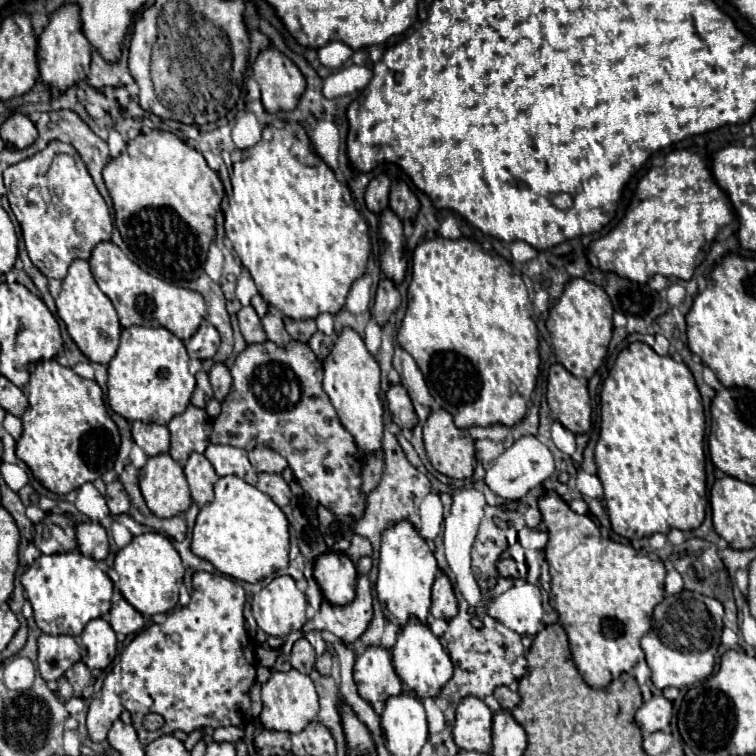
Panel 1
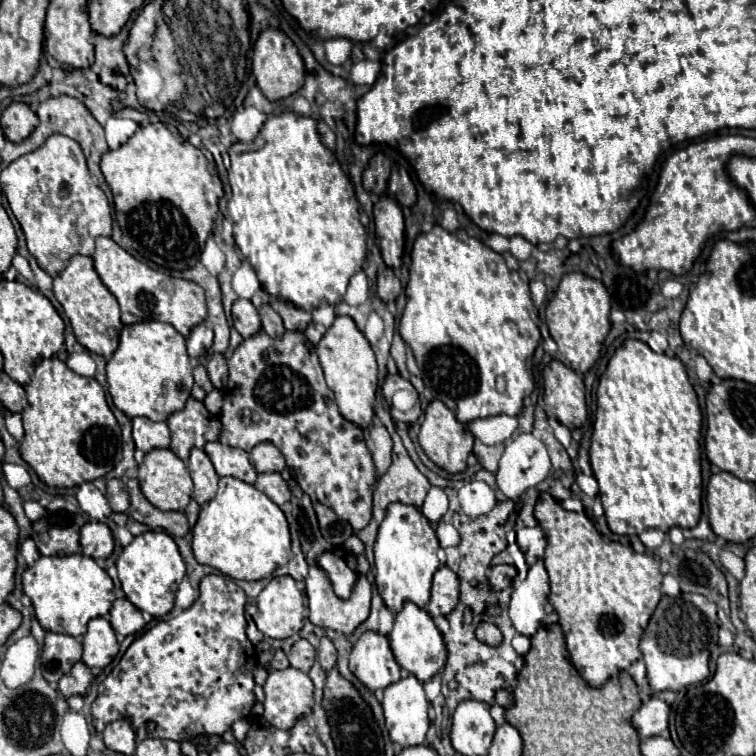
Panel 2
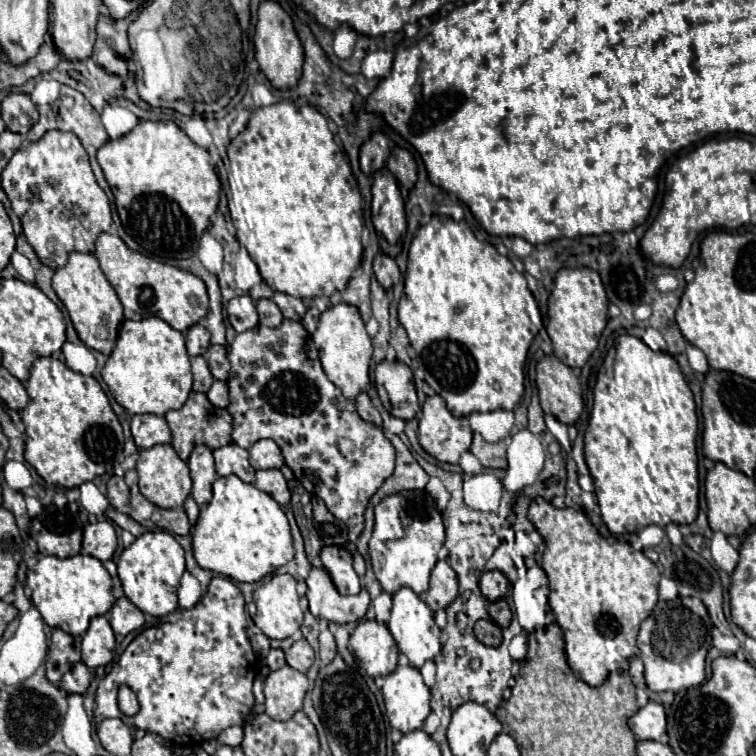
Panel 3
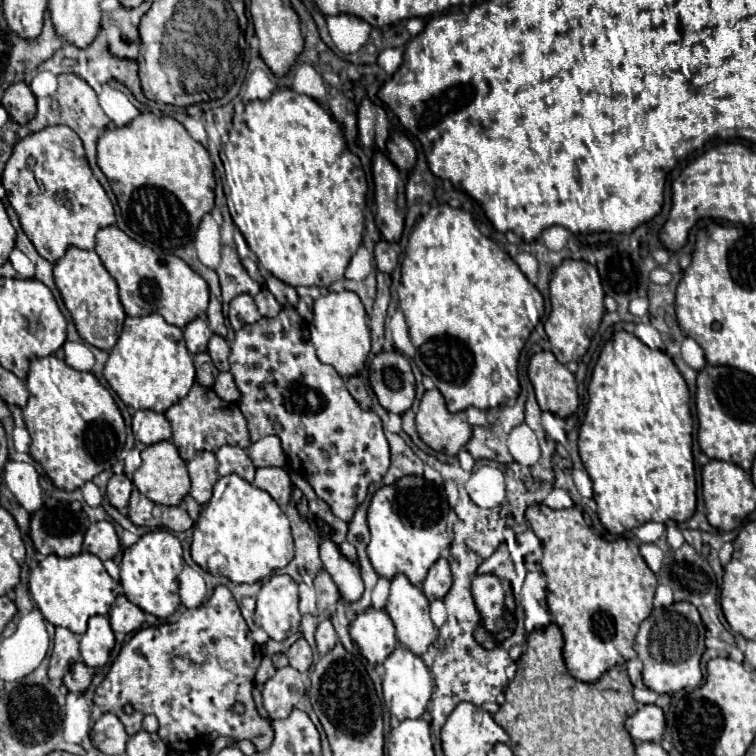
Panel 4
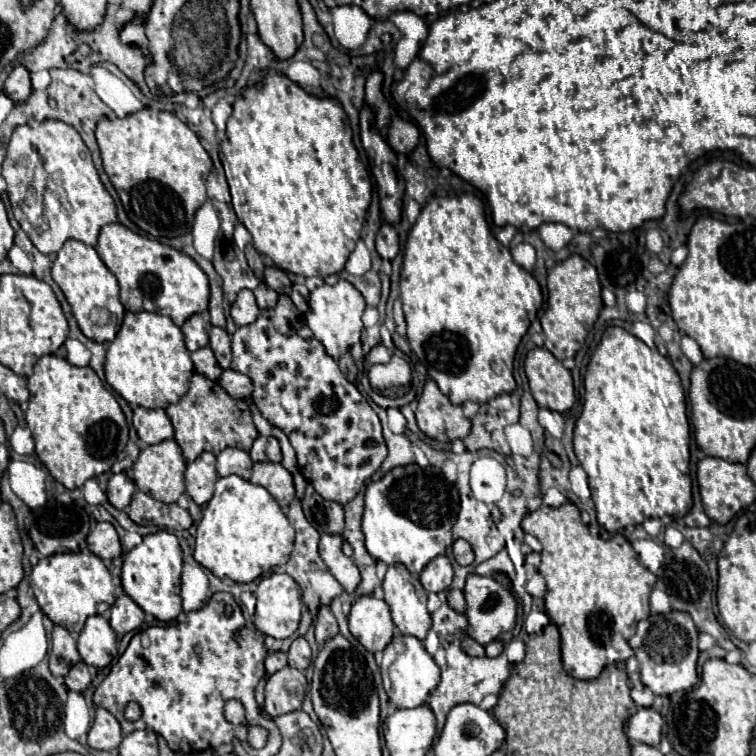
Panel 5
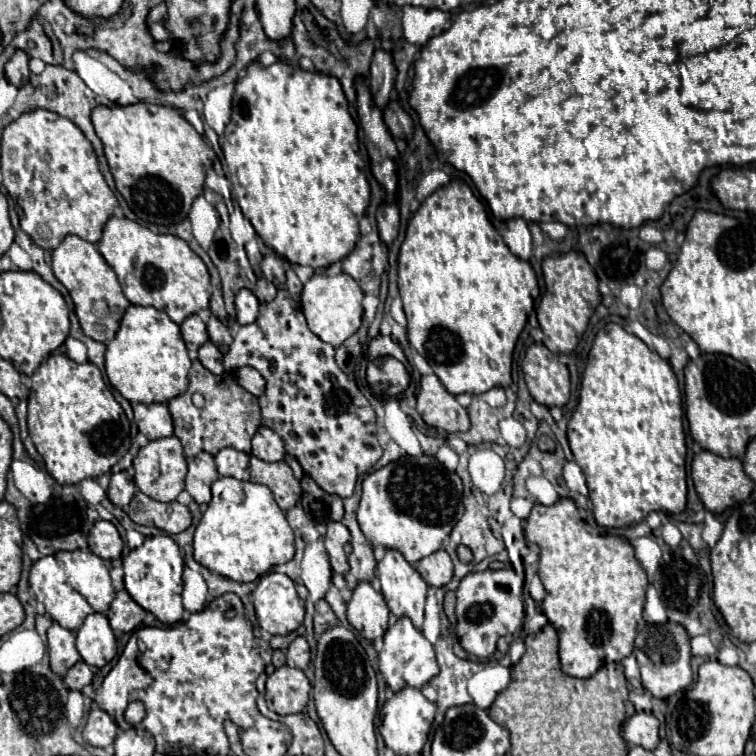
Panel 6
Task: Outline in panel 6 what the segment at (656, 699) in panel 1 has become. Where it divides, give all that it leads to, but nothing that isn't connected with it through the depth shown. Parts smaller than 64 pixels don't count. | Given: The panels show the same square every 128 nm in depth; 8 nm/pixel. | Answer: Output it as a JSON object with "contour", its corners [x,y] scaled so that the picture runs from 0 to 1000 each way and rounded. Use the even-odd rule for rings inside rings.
{"contour":[[[841,942],[833,952],[825,955],[823,960],[823,974],[831,984],[849,987],[854,992],[865,992],[873,981],[870,976],[870,950],[857,942]]]}

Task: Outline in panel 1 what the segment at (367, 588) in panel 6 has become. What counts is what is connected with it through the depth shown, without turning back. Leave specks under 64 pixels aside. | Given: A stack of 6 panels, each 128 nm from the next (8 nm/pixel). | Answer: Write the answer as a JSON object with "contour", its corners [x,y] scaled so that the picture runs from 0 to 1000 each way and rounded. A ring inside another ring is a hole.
{"contour":[[[500,854],[484,857],[471,870],[468,902],[474,907],[474,918],[492,934],[532,915],[532,902],[519,881],[516,862]]]}

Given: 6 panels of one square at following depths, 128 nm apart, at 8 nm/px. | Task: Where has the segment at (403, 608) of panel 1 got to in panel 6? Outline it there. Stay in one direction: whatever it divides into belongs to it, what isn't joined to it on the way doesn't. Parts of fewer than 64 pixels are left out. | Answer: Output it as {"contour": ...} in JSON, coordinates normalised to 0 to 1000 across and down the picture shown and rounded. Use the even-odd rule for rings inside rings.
{"contour":[[[532,603],[495,622],[479,638],[474,693],[492,722],[526,728],[542,746],[579,730],[611,683],[611,638],[587,622],[574,606]]]}

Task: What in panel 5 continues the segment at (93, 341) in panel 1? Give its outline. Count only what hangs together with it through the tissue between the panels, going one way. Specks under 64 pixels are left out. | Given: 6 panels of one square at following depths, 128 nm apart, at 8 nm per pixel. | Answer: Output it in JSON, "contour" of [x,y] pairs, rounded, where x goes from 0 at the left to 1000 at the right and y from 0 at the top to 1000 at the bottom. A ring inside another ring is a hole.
{"contour":[[[90,317],[69,349],[69,368],[85,386],[90,402],[95,405],[95,415],[108,442],[116,450],[124,450],[130,455],[148,452],[159,437],[159,429],[164,421],[164,405],[159,402],[156,370],[132,344],[127,331],[111,320]]]}

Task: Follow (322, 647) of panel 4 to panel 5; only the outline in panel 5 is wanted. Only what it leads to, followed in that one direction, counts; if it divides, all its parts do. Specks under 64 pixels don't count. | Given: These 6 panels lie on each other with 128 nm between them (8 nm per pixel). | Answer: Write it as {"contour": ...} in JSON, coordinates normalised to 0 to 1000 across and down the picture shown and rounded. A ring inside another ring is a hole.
{"contour":[[[423,802],[421,817],[418,817],[418,849],[423,854],[429,854],[431,847],[437,847],[444,839],[447,839],[447,823],[444,823],[442,812],[437,810],[434,802]]]}

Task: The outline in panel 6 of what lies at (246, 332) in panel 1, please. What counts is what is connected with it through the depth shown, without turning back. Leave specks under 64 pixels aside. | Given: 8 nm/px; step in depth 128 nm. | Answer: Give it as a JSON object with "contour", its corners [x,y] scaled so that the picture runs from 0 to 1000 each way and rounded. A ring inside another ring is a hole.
{"contour":[[[317,384],[312,389],[312,426],[320,429],[333,429],[341,418],[341,397],[333,384]]]}

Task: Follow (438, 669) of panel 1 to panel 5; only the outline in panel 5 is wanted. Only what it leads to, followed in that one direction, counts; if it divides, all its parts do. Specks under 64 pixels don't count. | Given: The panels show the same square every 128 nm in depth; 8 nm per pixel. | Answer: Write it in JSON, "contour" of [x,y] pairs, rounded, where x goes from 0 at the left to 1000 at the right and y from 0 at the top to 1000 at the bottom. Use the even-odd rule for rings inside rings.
{"contour":[[[521,746],[513,749],[505,778],[529,839],[561,847],[571,831],[571,817],[563,804],[563,783],[553,762],[545,762],[532,746]]]}

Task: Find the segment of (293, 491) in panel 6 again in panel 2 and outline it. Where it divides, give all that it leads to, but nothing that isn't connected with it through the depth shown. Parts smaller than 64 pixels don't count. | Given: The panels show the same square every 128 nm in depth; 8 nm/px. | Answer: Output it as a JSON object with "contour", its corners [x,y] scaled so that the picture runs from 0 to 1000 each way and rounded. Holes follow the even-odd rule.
{"contour":[[[357,624],[357,627],[341,627],[341,635],[336,638],[336,643],[341,648],[347,648],[349,653],[354,653],[357,661],[362,661],[368,669],[378,667],[385,660],[385,649],[381,648],[376,632],[368,624]]]}

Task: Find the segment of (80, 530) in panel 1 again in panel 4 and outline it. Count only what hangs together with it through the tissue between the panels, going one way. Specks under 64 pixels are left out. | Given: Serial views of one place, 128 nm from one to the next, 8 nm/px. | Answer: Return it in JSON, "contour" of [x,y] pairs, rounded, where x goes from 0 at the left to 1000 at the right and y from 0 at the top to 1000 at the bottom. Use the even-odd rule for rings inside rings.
{"contour":[[[127,690],[122,693],[111,706],[111,725],[130,735],[132,741],[151,738],[159,728],[159,717],[153,709],[153,701],[146,690]]]}

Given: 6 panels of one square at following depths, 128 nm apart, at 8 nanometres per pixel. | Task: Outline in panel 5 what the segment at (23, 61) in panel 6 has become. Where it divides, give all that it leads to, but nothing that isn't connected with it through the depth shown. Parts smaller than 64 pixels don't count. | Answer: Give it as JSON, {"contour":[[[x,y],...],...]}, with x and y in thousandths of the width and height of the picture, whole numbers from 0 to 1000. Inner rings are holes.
{"contour":[[[21,87],[11,106],[8,106],[8,114],[5,114],[5,122],[21,135],[34,135],[42,124],[42,114],[40,114],[40,95],[32,90],[32,87]]]}

